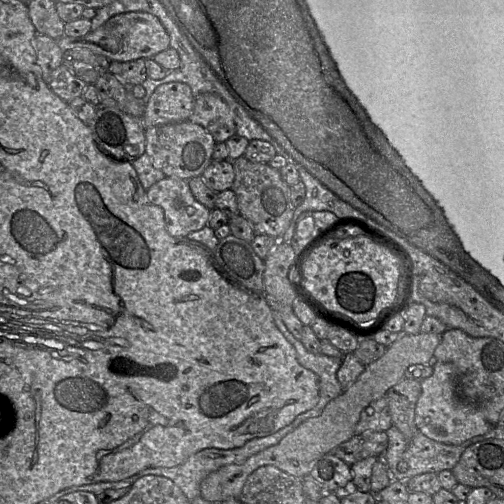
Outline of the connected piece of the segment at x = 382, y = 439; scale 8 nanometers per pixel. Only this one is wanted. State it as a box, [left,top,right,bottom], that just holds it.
[331,431,388,466]

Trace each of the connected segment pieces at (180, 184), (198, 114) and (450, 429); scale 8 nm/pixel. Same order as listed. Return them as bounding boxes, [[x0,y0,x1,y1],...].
[[145,176,211,237],[188,93,236,143],[415,362,493,445]]

